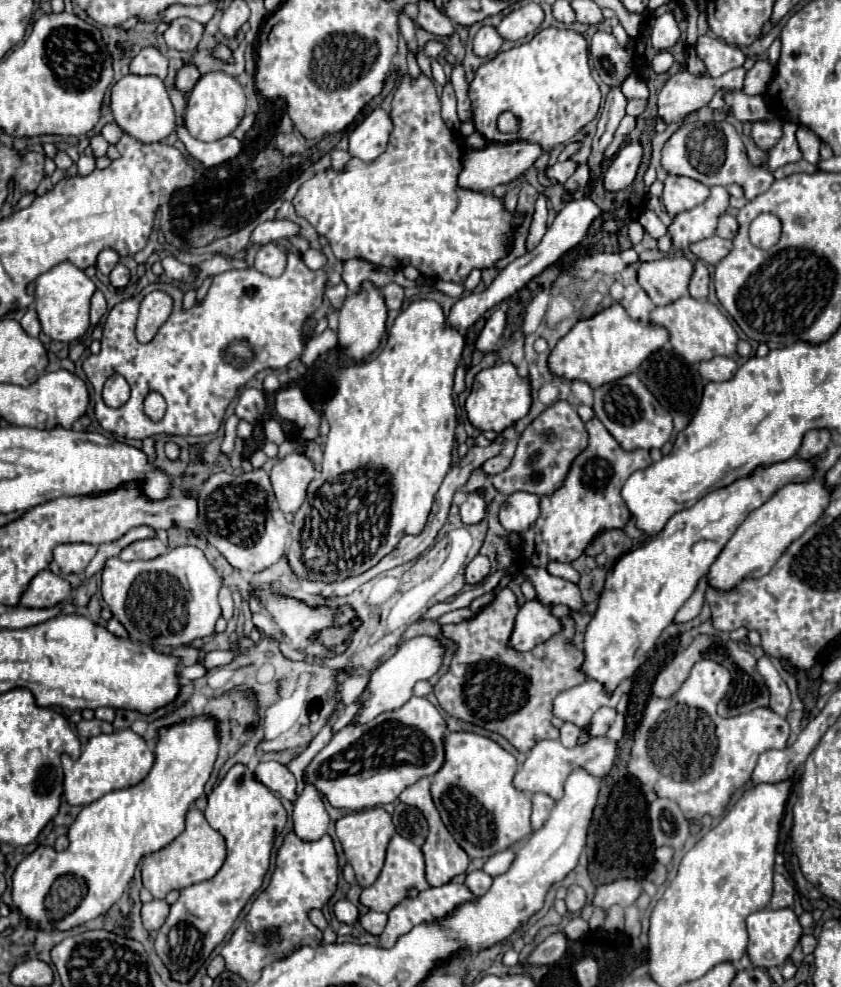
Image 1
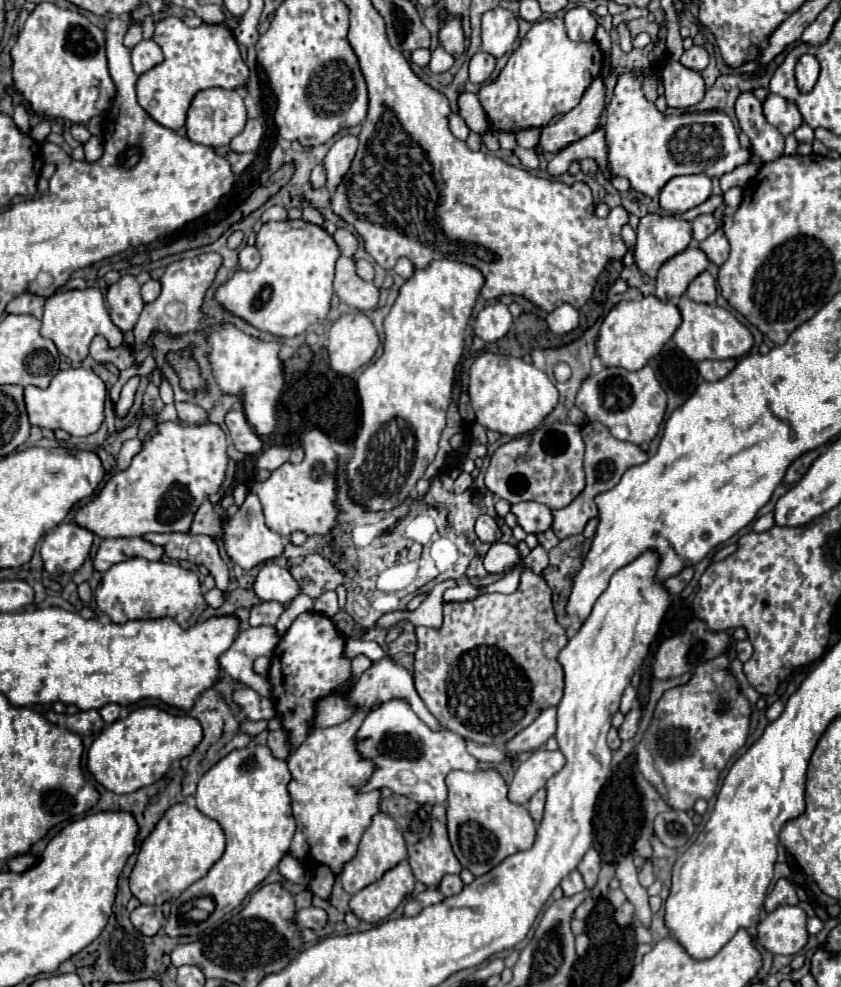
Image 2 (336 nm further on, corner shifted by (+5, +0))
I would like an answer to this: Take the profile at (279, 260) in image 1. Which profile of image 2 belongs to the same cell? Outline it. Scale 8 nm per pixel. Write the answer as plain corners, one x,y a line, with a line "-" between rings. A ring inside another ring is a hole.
244,246
240,250
240,268
242,270
254,270
260,264
260,252
256,250
256,246

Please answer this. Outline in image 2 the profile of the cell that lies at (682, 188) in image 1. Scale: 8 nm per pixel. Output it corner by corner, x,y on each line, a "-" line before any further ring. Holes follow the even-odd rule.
706,174
676,176
660,192
660,206
672,216
680,216
702,202
712,194
712,182

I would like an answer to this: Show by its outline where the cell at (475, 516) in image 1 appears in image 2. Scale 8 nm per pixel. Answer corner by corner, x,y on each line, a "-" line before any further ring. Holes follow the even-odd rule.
486,514
476,520
476,534
482,542
488,542
488,544
494,544
502,538
502,530
496,524
496,520
492,516
486,516

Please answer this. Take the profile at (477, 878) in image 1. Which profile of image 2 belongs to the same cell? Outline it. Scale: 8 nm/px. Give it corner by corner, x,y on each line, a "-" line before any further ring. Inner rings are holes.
444,876
442,882
440,882
440,886
438,886
438,890
440,890
444,896
454,896
454,894
458,894
462,888
464,888
464,884
462,884
460,876

